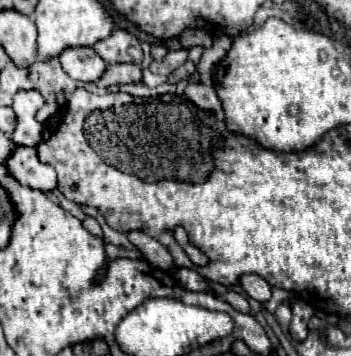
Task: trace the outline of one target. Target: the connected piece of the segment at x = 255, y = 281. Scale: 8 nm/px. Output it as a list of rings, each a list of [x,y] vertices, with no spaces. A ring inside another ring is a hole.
[[[246,274],[241,276],[239,283],[243,285],[243,291],[249,296],[253,297],[255,301],[267,301],[271,297],[271,287],[269,283],[256,274]]]

